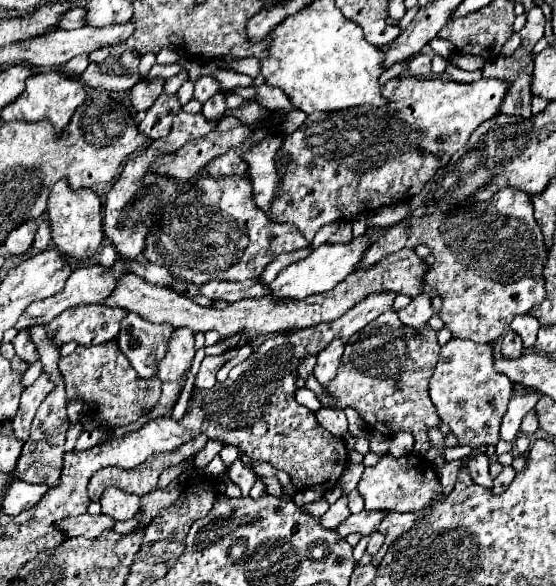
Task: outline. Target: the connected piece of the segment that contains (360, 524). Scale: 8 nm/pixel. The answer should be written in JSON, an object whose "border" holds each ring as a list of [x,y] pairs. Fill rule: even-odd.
{"border":[[[362,510],[360,514],[350,514],[350,516],[336,528],[336,532],[338,532],[338,534],[344,534],[344,536],[348,536],[348,534],[352,534],[352,532],[356,532],[356,534],[360,534],[360,536],[368,536],[368,534],[372,534],[374,530],[378,530],[378,526],[380,526],[380,522],[384,520],[386,514],[388,514],[386,510],[374,510],[374,512]]]}

